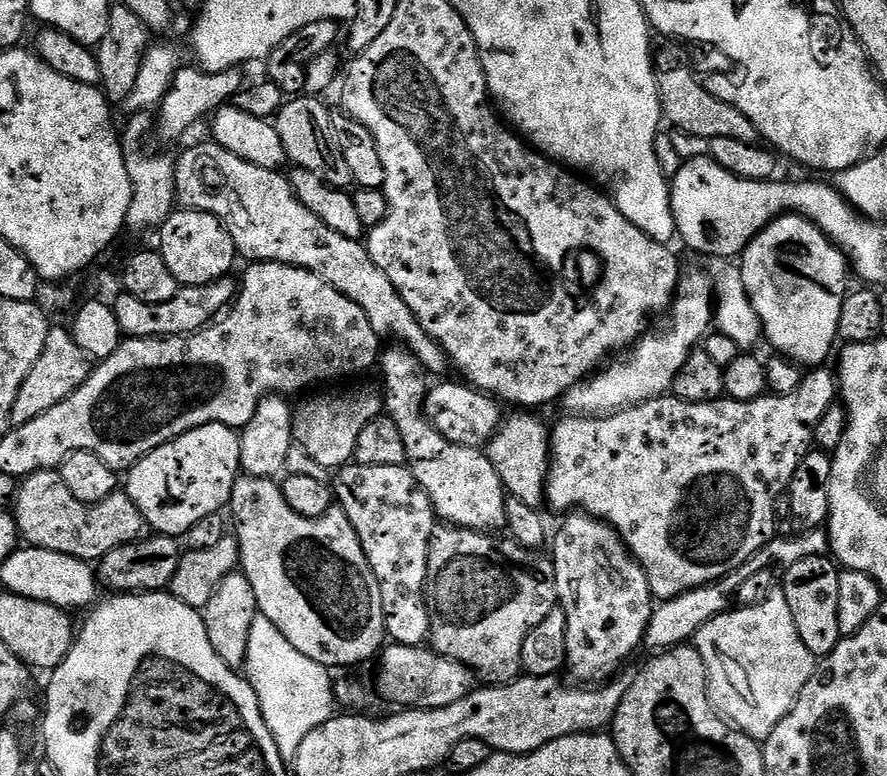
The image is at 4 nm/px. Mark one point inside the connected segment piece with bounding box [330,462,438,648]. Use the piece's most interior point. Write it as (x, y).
(391, 515)

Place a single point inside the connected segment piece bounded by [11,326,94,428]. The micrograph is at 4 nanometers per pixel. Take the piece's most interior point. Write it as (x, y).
(63, 366)

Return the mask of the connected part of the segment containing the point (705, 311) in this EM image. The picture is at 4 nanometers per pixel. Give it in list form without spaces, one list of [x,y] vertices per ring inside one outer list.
[[[685,271],[680,277],[670,315],[664,328],[653,327],[619,358],[605,363],[595,374],[573,386],[562,398],[563,411],[574,416],[608,416],[671,393],[672,383],[686,364],[688,353],[698,347],[713,327],[713,281],[696,272]]]

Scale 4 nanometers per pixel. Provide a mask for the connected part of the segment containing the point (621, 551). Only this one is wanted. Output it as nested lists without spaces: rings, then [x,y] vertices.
[[[572,514],[567,517],[568,520],[560,529],[555,529],[554,535],[550,540],[550,559],[554,566],[554,574],[556,575],[556,599],[558,601],[558,607],[566,614],[566,648],[564,650],[564,658],[566,661],[567,671],[572,671],[577,676],[577,681],[580,682],[604,682],[616,672],[616,667],[635,650],[639,644],[645,643],[648,635],[648,623],[652,617],[654,611],[654,597],[650,586],[648,585],[648,579],[646,574],[642,570],[642,566],[637,560],[633,560],[632,553],[629,552],[628,547],[625,546],[624,540],[619,534],[617,534],[614,528],[611,528],[605,521],[597,520],[594,516],[587,514]]]

